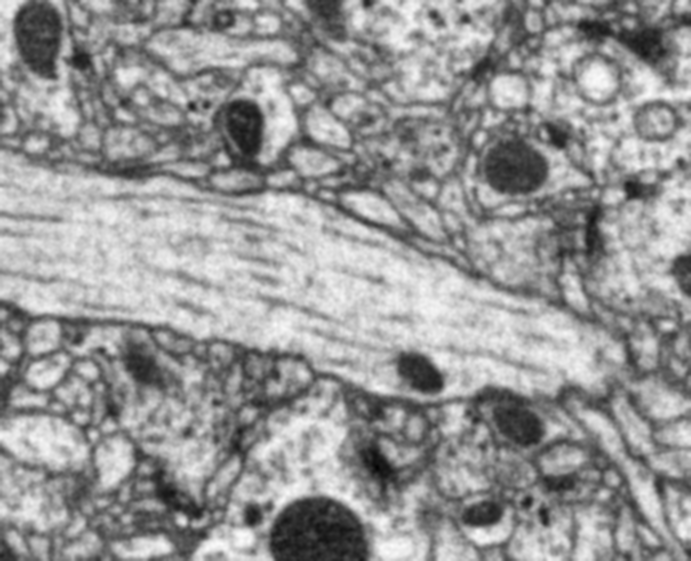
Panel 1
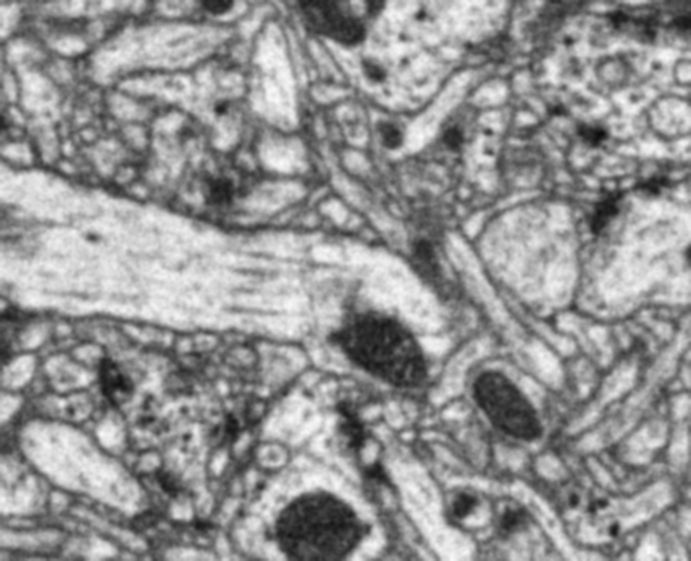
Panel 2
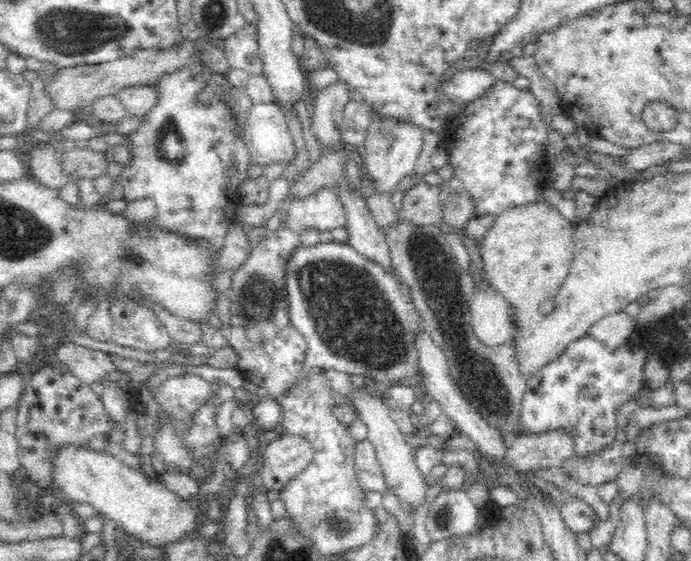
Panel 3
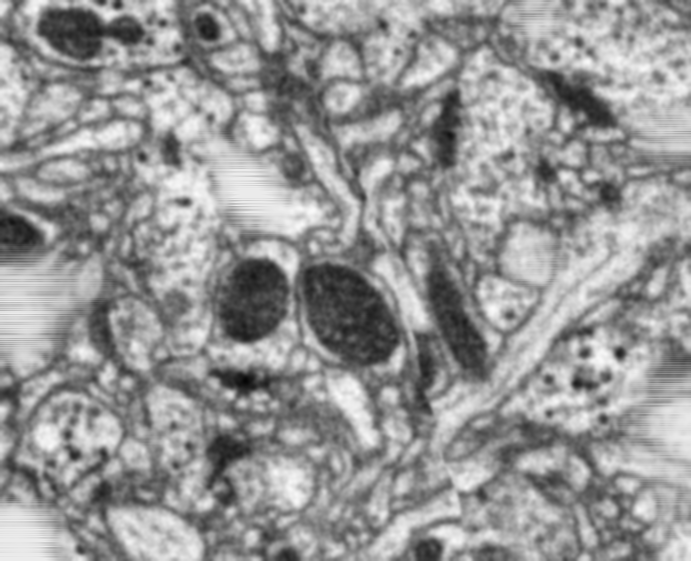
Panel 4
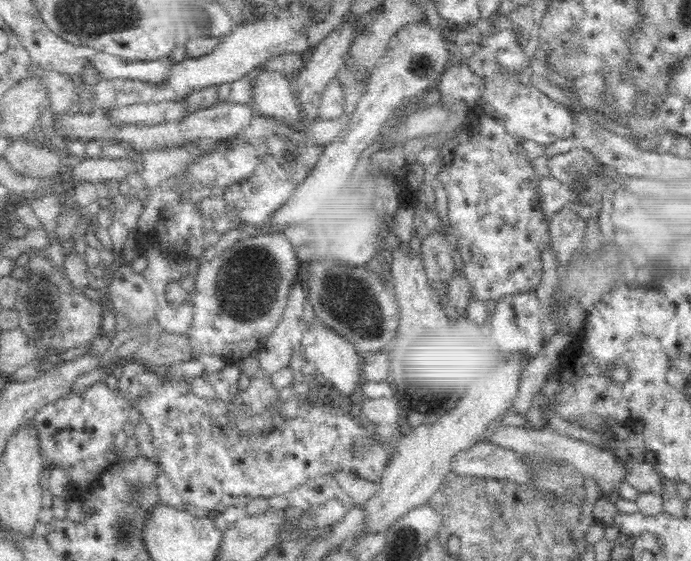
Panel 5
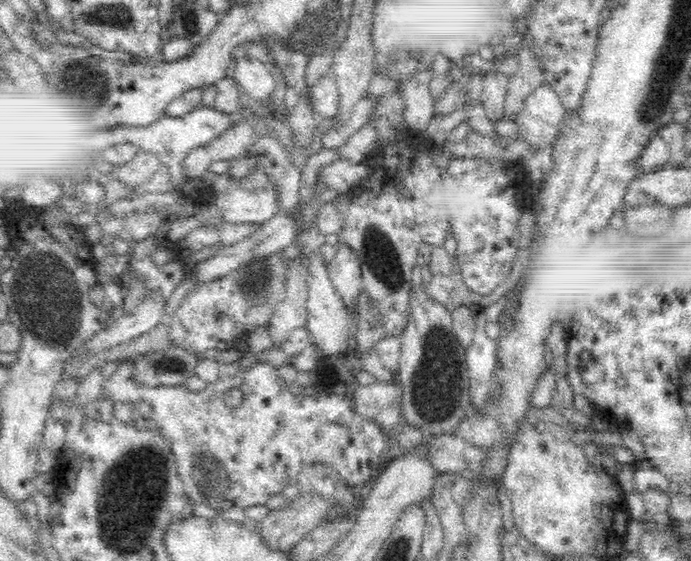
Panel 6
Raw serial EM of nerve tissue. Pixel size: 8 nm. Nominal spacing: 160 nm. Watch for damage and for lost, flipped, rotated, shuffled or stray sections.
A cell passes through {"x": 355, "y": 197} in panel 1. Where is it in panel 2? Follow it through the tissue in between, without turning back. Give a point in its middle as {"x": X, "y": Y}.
{"x": 343, "y": 219}

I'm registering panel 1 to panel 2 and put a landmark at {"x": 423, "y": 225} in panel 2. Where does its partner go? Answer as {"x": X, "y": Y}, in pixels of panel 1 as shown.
{"x": 419, "y": 223}

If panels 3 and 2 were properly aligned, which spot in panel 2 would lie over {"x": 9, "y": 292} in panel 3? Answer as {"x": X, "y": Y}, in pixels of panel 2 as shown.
{"x": 10, "y": 288}

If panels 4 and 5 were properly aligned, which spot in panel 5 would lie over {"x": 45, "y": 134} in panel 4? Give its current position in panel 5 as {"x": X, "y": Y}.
{"x": 42, "y": 122}

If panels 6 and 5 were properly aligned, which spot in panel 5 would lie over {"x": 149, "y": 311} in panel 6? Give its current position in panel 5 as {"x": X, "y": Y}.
{"x": 143, "y": 314}

